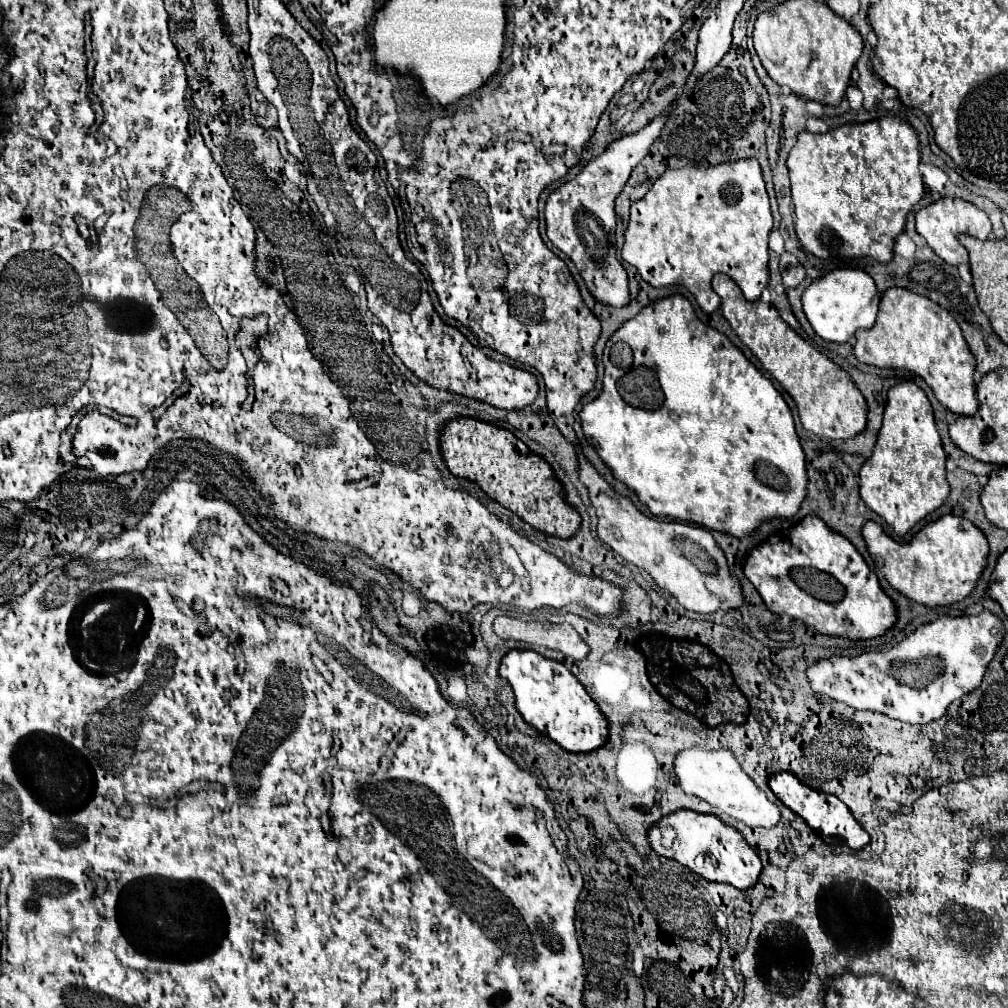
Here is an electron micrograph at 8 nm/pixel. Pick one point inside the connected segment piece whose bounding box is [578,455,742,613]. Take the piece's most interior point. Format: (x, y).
(685, 561)

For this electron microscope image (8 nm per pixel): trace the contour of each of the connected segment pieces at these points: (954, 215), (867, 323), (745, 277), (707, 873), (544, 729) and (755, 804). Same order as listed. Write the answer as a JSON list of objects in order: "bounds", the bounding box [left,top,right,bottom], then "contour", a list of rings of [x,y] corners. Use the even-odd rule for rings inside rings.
[{"bounds":[916,197,992,265],"contour":[[[942,197],[916,213],[916,231],[926,239],[930,249],[948,265],[962,265],[968,263],[968,251],[958,243],[958,235],[966,233],[976,239],[988,239],[992,225],[988,215],[976,205],[958,197]]]},{"bounds":[802,269,880,343],"contour":[[[834,269],[824,279],[818,279],[804,291],[802,295],[804,313],[812,325],[812,329],[826,341],[846,343],[854,337],[858,329],[870,329],[876,323],[878,307],[880,307],[880,293],[874,285],[874,279],[862,269]]]},{"bounds":[622,159,772,313],"contour":[[[740,159],[714,167],[668,169],[642,199],[632,203],[630,221],[624,233],[622,259],[634,265],[652,287],[672,283],[684,285],[696,297],[698,305],[706,313],[712,313],[720,305],[720,297],[710,283],[714,273],[726,273],[732,277],[740,285],[746,299],[760,299],[762,289],[768,285],[768,235],[772,225],[770,201],[760,163],[756,159]]]},{"bounds":[648,811,762,889],"contour":[[[674,811],[672,815],[666,815],[664,819],[660,819],[660,823],[650,827],[648,841],[658,855],[676,859],[678,863],[690,867],[708,881],[732,883],[736,889],[752,887],[762,871],[760,857],[748,847],[742,835],[734,827],[728,827],[716,815],[696,811]]]},{"bounds":[498,649,606,753],"contour":[[[512,649],[502,657],[498,673],[500,679],[510,683],[516,699],[516,709],[522,713],[524,721],[542,735],[548,735],[566,751],[584,753],[606,743],[606,717],[600,713],[582,683],[568,671],[564,663],[546,659],[532,649]]]},{"bounds":[674,747,780,827],"contour":[[[690,747],[678,751],[674,757],[674,773],[678,777],[680,789],[688,795],[696,795],[708,801],[718,811],[746,823],[748,827],[774,827],[780,821],[778,807],[752,783],[752,779],[742,771],[730,749],[708,751],[702,747]]]}]

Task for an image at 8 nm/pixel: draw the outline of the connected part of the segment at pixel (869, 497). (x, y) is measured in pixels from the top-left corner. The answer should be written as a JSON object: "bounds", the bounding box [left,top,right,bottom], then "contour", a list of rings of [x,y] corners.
{"bounds":[860,381,948,535],"contour":[[[912,381],[888,391],[882,429],[870,459],[860,469],[860,497],[878,513],[896,535],[906,535],[920,519],[936,511],[948,497],[946,453],[934,423],[934,411],[926,393]]]}

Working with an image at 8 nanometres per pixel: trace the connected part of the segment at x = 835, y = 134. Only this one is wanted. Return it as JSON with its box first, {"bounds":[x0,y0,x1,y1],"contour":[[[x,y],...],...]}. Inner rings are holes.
{"bounds":[788,117,924,263],"contour":[[[898,117],[854,123],[822,135],[802,131],[788,155],[796,235],[804,251],[820,257],[872,257],[888,263],[906,215],[924,195],[918,173],[918,133]]]}

